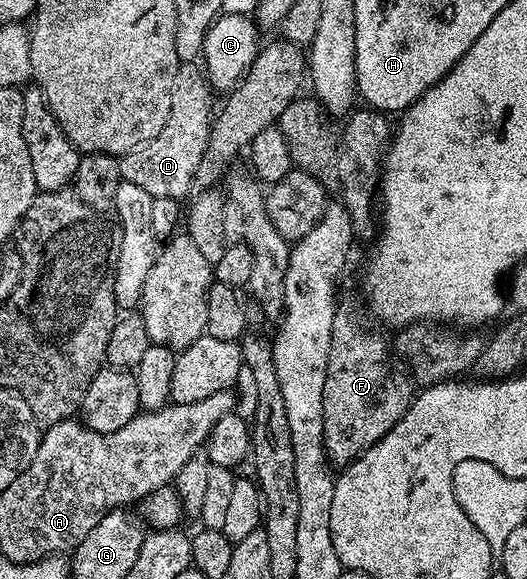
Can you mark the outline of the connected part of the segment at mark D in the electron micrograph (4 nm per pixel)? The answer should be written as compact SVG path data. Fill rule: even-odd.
M182 63L178 67L178 75L174 75L166 127L162 127L162 131L158 131L156 138L148 142L146 147L119 158L121 178L142 187L142 191L146 191L152 198L187 198L211 133L214 118L212 95L214 93L205 70L196 63Z

